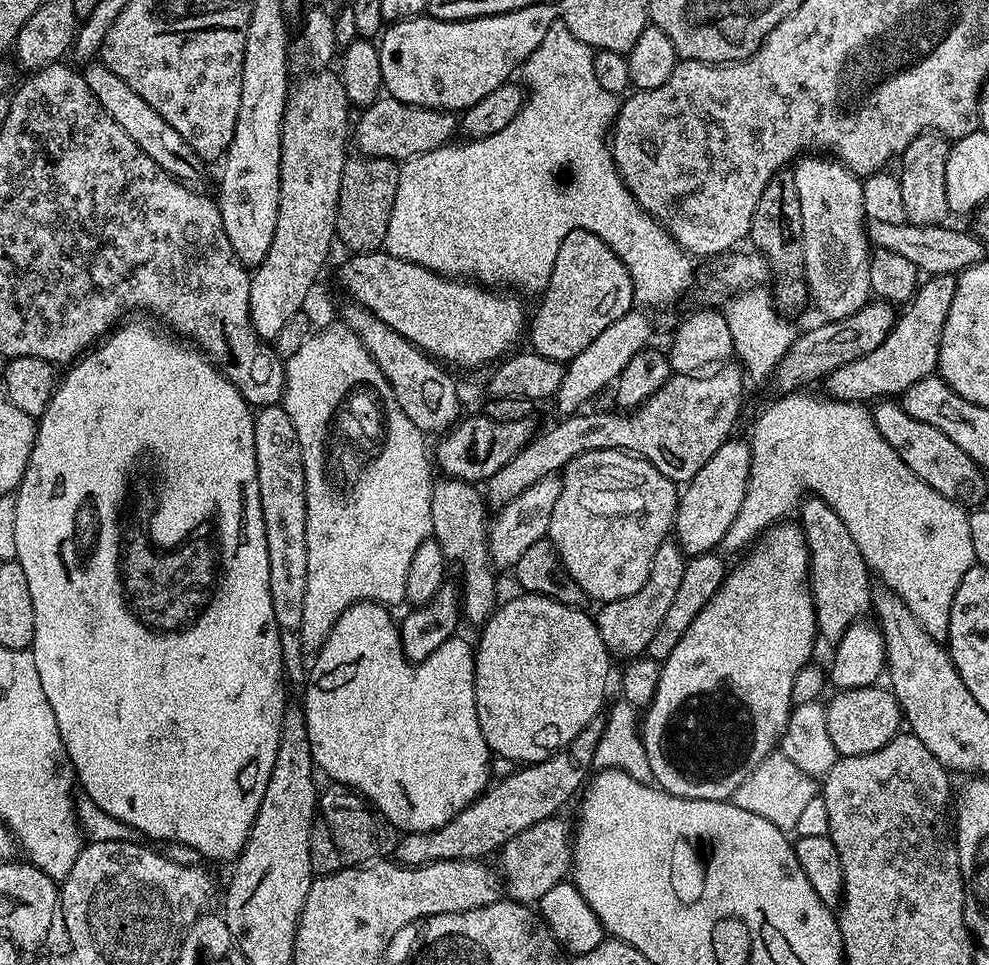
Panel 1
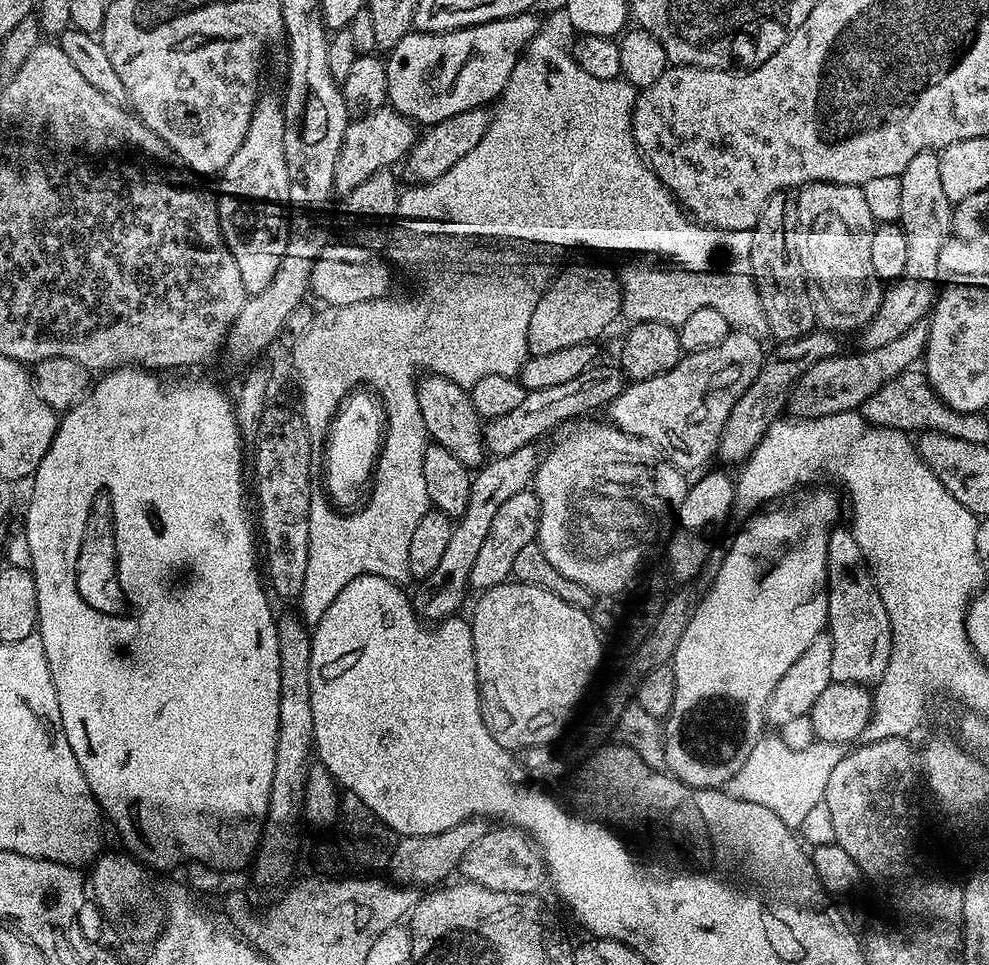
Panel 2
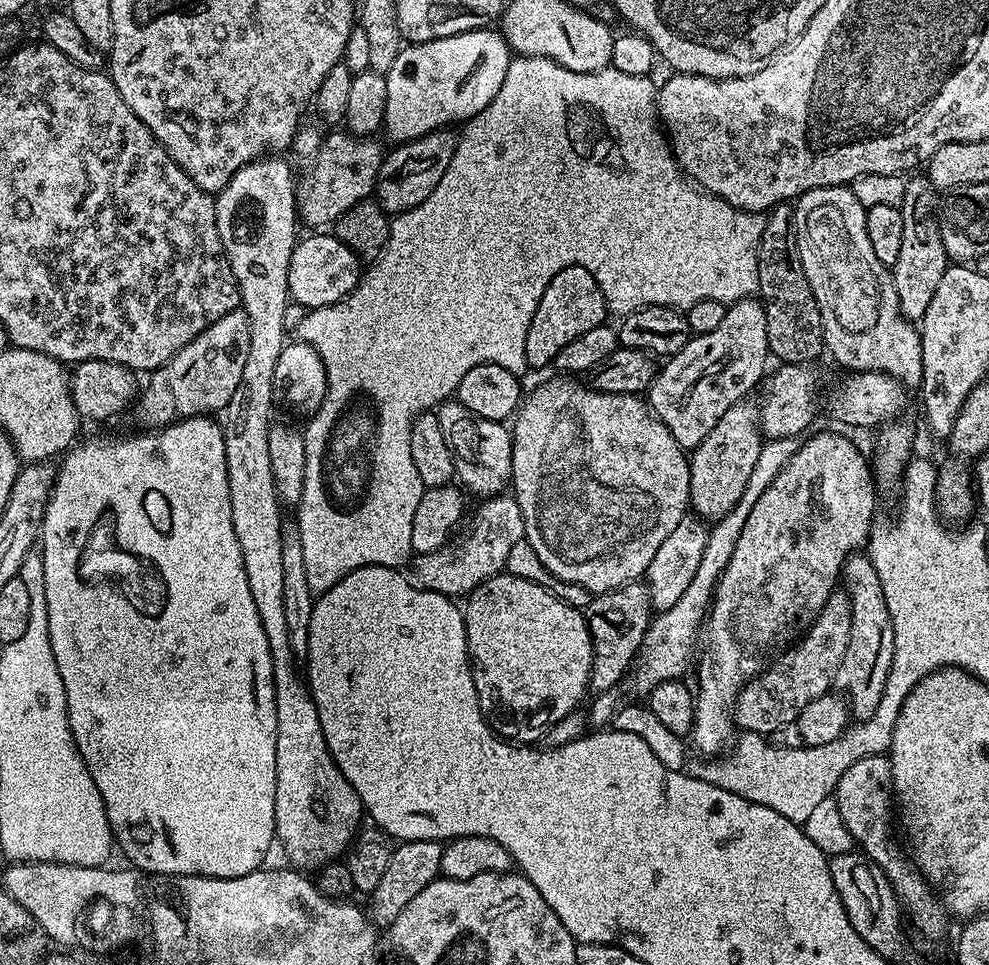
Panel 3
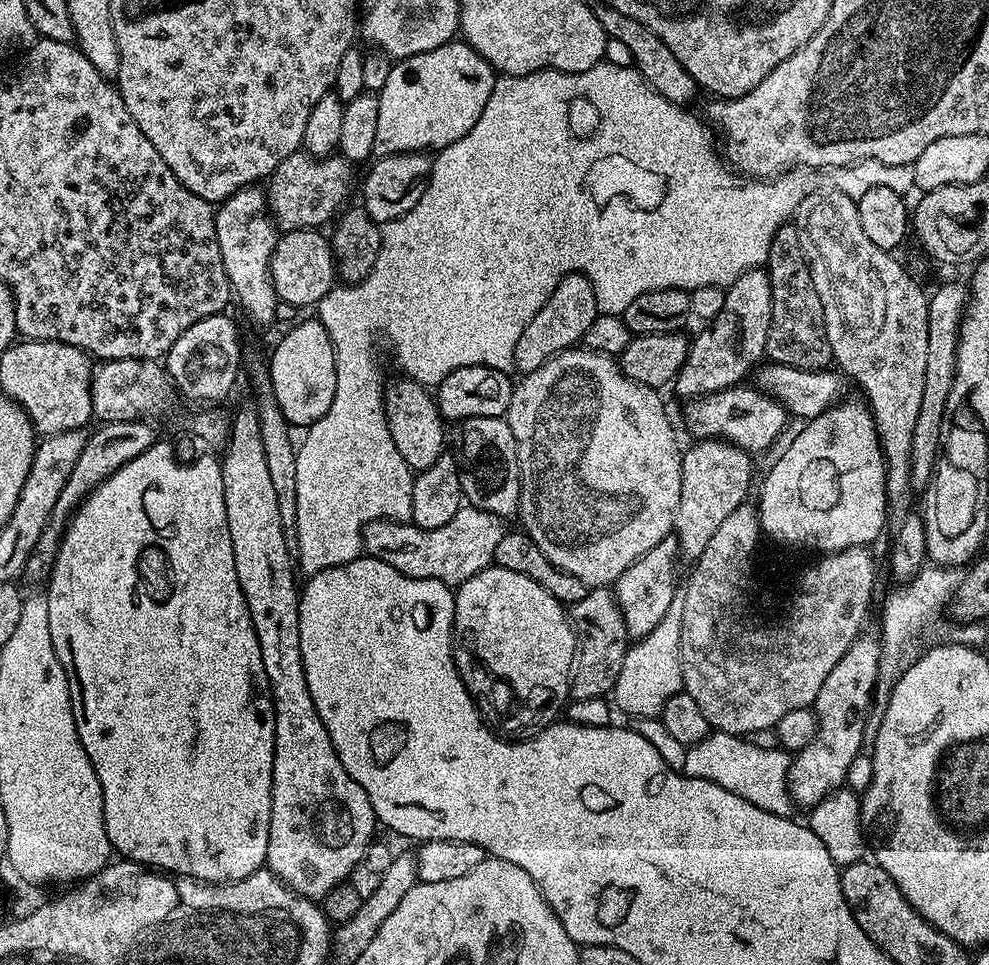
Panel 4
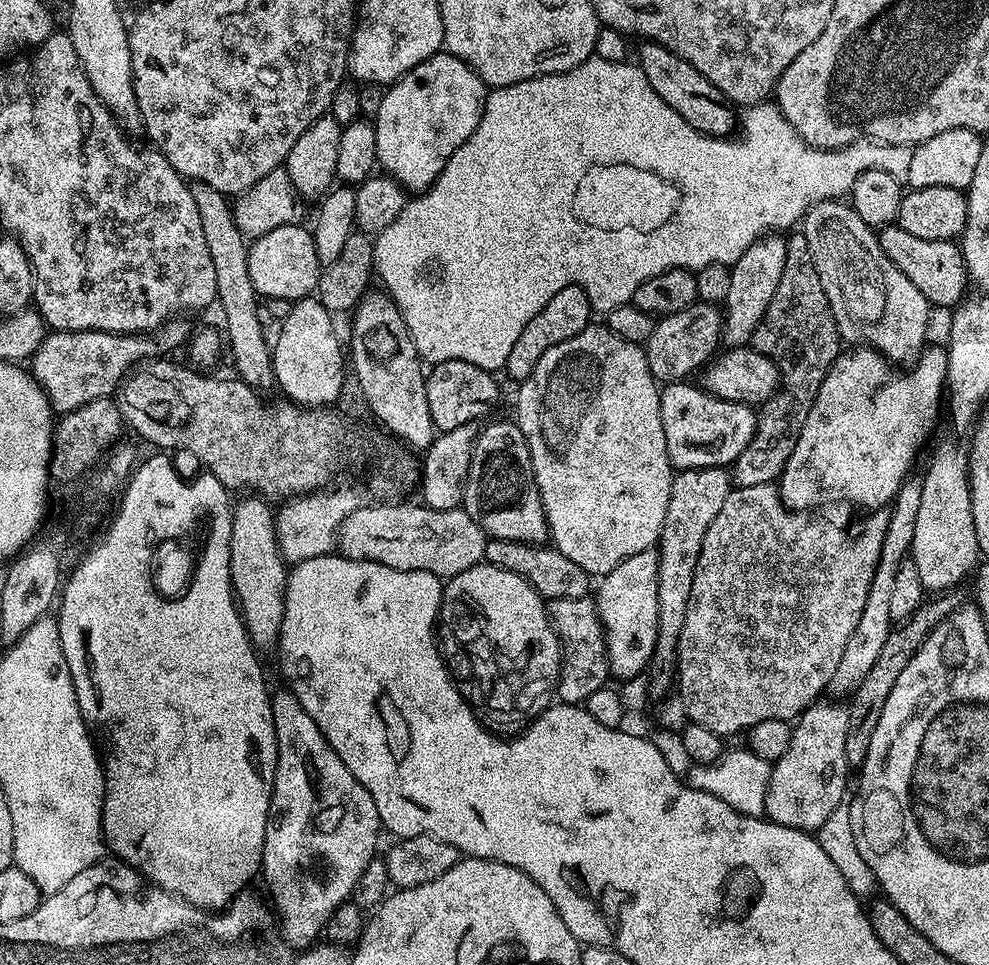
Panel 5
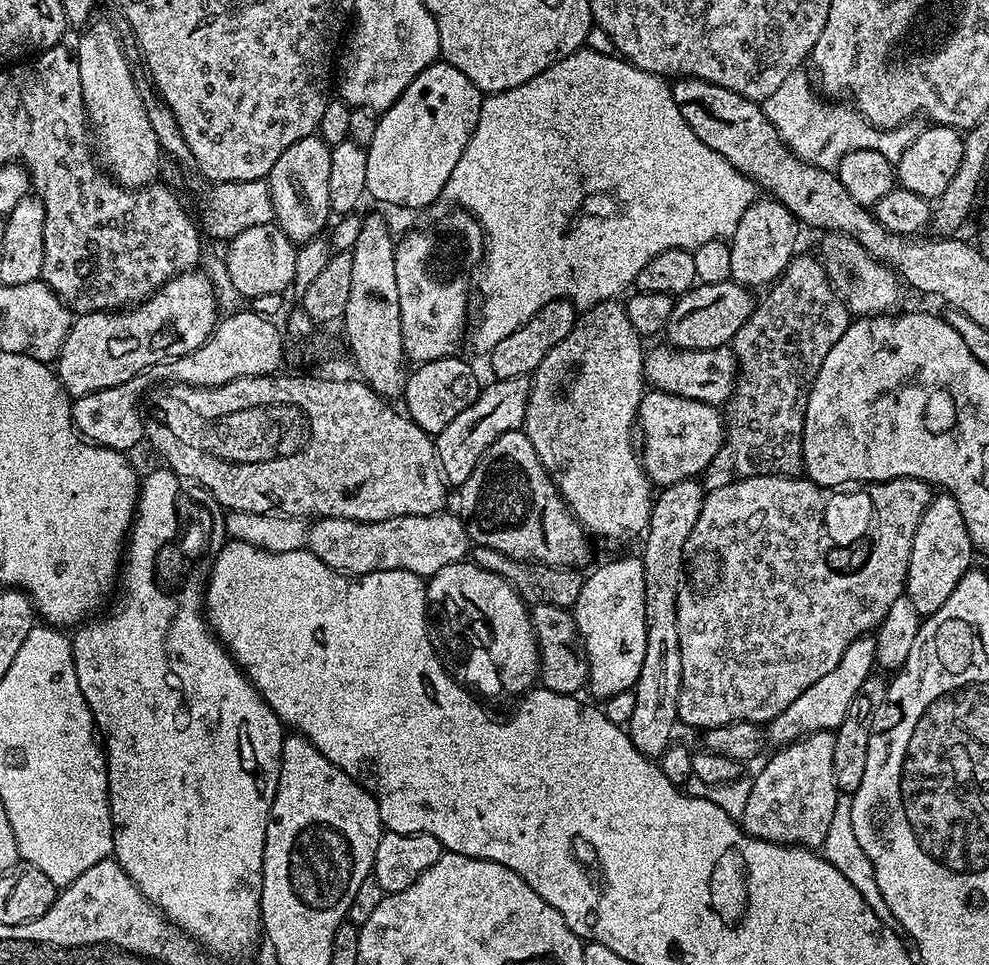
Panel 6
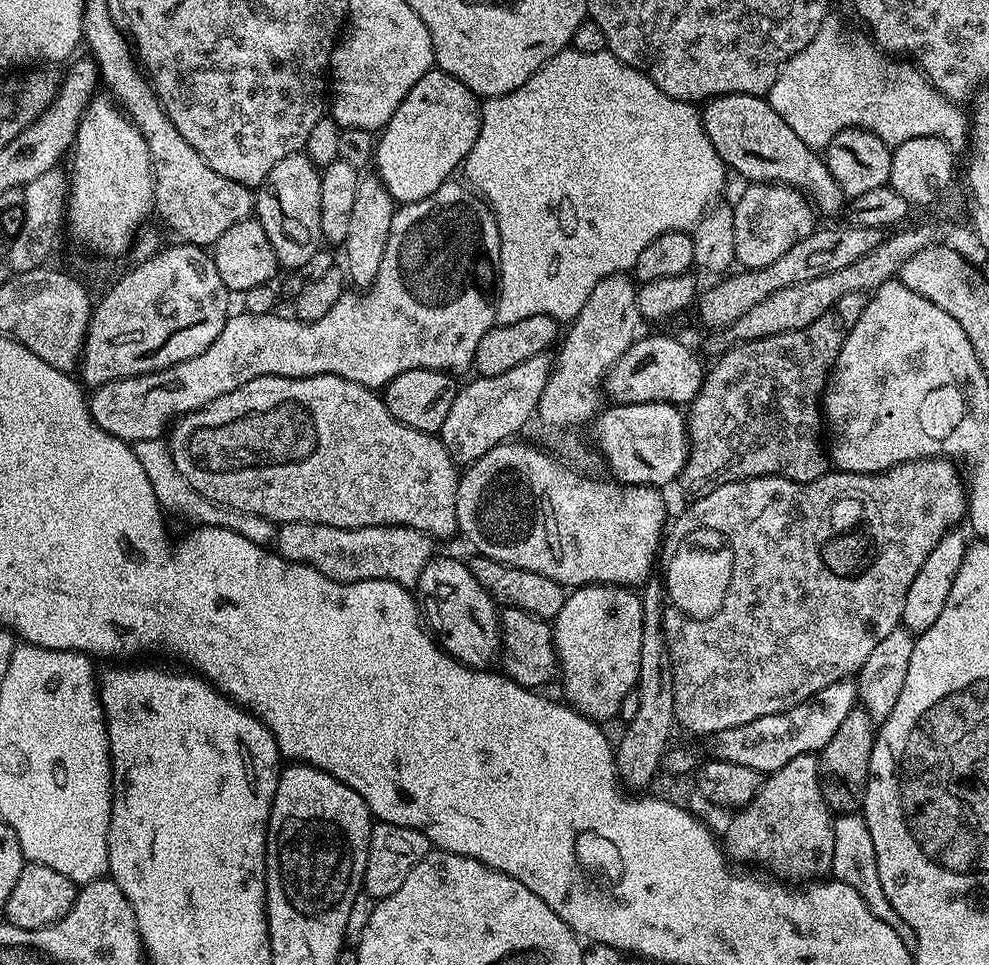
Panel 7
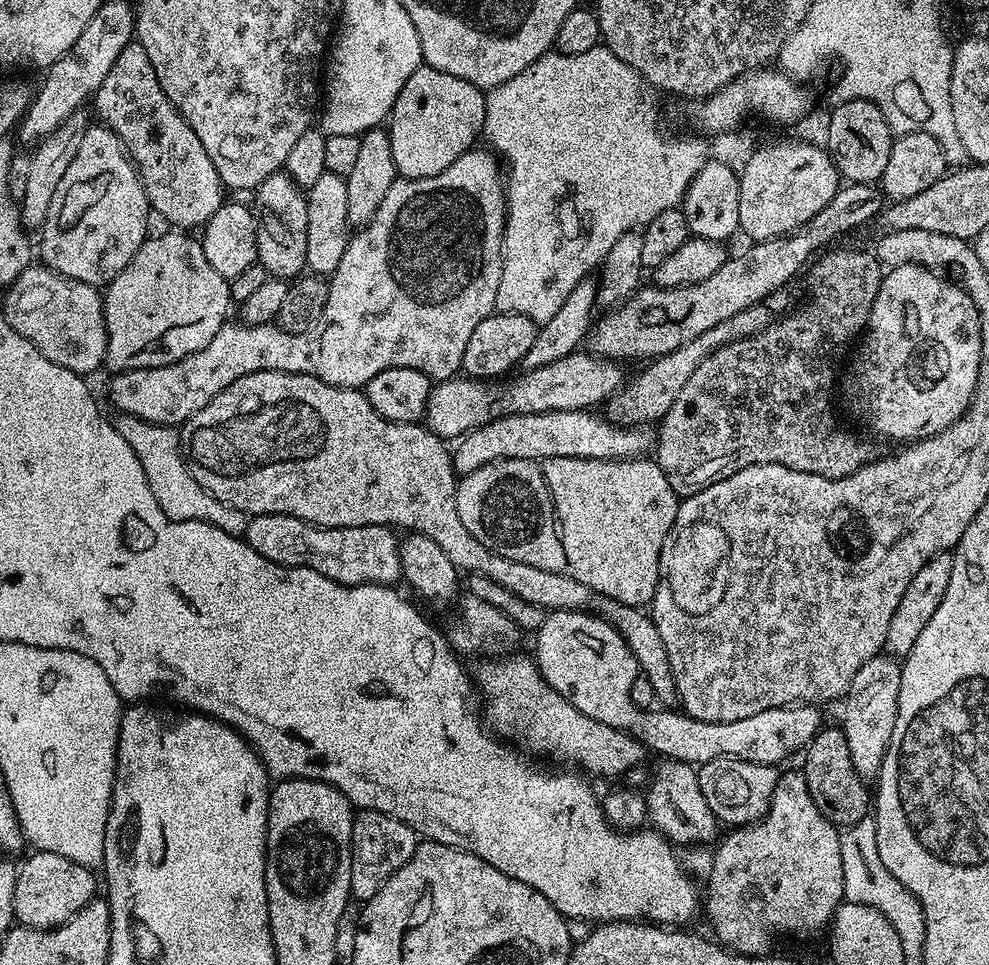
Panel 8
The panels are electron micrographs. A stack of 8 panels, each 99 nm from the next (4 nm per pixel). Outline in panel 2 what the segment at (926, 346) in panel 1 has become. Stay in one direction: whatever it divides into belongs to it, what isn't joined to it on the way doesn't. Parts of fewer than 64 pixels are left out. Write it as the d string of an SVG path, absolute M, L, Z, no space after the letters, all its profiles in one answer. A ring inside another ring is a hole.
M921 322L910 326L902 338L894 338L894 342L886 342L886 346L878 346L857 351L857 356L831 356L822 358L822 362L814 362L814 366L806 369L798 378L788 398L788 408L793 417L822 418L843 412L855 412L861 405L886 382L890 382L898 374L909 371L912 364L924 355L924 347L928 345L928 325Z

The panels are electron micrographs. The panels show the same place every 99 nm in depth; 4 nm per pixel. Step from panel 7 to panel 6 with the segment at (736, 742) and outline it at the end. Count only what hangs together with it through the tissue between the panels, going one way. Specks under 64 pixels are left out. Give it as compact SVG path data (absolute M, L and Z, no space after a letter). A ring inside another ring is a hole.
M865 634L850 642L846 654L842 654L838 666L834 666L830 674L818 678L814 686L798 694L798 698L794 698L794 702L790 702L790 706L786 706L782 714L778 714L770 721L766 728L767 743L776 744L772 746L785 746L815 732L835 733L836 728L842 726L846 718L846 710L850 710L850 702L854 702L854 698L860 695L860 687L868 676L873 675L876 667L875 635Z

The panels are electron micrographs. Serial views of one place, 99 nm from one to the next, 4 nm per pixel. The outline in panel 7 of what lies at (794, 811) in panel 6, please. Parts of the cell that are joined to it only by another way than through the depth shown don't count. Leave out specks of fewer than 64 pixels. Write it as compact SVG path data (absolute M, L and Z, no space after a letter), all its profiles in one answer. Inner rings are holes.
M809 754L790 758L786 766L767 773L760 781L758 794L745 808L739 809L730 822L730 830L722 833L722 847L732 862L757 860L765 864L773 877L788 882L815 882L827 877L832 871L834 858L834 813L824 800L820 789L820 762Z

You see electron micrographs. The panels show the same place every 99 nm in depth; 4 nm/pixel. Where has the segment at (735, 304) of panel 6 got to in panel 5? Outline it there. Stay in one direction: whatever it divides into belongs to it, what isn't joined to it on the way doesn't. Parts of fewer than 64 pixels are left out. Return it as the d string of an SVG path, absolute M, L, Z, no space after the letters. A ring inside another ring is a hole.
M697 302L678 310L678 314L661 316L653 323L650 338L642 347L650 374L658 382L680 382L692 371L703 369L713 359L712 347L722 338L722 312L715 304Z

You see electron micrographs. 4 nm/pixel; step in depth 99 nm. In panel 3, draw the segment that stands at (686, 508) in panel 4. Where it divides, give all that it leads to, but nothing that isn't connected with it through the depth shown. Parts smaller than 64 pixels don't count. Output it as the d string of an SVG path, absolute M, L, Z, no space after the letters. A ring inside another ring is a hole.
M751 399L740 400L722 418L718 418L718 426L702 438L697 448L691 449L688 465L690 466L690 498L691 511L705 522L715 522L728 514L742 498L746 490L746 482L750 482L750 473L758 462L762 433L760 431L760 409Z

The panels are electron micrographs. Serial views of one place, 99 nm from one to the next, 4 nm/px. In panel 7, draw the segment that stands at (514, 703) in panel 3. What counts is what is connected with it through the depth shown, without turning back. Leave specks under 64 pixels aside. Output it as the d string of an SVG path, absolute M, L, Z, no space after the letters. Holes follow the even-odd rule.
M433 555L432 561L422 570L418 585L418 600L427 627L438 637L438 643L449 656L469 668L487 669L501 651L500 612L495 600L470 574L463 559Z

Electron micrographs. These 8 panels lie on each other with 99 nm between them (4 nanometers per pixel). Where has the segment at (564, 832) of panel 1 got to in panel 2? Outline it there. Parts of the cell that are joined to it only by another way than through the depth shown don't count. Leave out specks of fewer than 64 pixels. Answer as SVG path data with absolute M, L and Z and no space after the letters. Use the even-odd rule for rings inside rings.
M511 826L489 827L487 834L478 838L478 842L474 842L474 846L462 854L458 872L464 875L461 877L467 883L514 894L536 894L546 884L546 869L539 848L528 833Z

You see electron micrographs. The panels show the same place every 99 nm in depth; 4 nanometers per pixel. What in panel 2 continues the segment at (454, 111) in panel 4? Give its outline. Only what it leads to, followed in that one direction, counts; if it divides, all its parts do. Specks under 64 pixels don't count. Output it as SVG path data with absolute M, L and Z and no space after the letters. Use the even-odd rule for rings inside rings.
M519 12L516 16L507 16L505 20L491 20L485 24L475 24L469 28L455 28L452 32L418 32L410 31L402 38L402 42L398 42L398 46L394 46L386 56L386 78L388 79L388 104L395 112L400 112L403 116L415 122L420 126L429 126L434 123L442 122L444 118L451 118L454 114L461 114L466 110L474 110L475 108L483 108L491 105L493 101L503 92L506 82L510 78L510 70L514 70L514 66L520 61L520 53L528 47L528 43L535 38L539 32L542 20L541 17L532 12Z

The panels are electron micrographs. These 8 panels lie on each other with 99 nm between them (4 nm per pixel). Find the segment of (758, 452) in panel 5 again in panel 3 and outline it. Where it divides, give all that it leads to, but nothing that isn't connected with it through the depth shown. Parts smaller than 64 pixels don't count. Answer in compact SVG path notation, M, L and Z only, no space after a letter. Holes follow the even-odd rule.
M791 203L777 204L767 213L758 246L758 299L766 314L768 350L785 364L807 364L825 351L822 318L810 282L802 270L796 245L796 214Z

